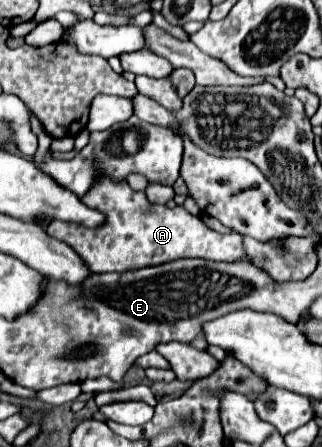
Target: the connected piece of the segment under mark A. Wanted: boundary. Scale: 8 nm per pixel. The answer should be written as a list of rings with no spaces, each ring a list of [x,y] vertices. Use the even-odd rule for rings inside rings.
[[[100,176],[96,184],[80,198],[88,208],[106,216],[100,228],[84,228],[82,224],[68,224],[54,220],[48,226],[48,236],[66,242],[90,272],[126,272],[146,266],[158,266],[180,258],[204,258],[212,262],[250,262],[242,246],[240,234],[220,234],[208,228],[198,216],[188,214],[182,206],[174,210],[148,202],[144,192],[136,192],[126,180],[114,182]]]

